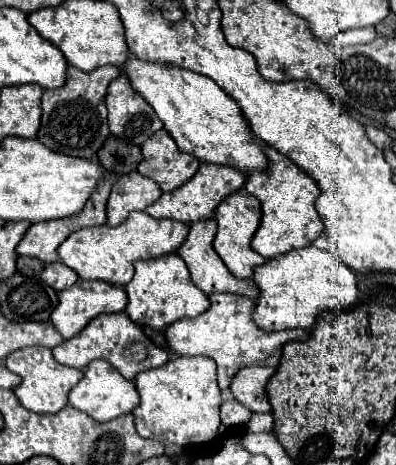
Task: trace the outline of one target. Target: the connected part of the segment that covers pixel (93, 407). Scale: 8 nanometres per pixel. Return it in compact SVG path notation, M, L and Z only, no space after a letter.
M93 361L91 365L87 365L83 379L69 393L69 405L87 413L95 421L113 421L125 413L131 413L137 403L139 403L139 393L133 381L119 375L119 371L111 367L111 363L107 361Z

